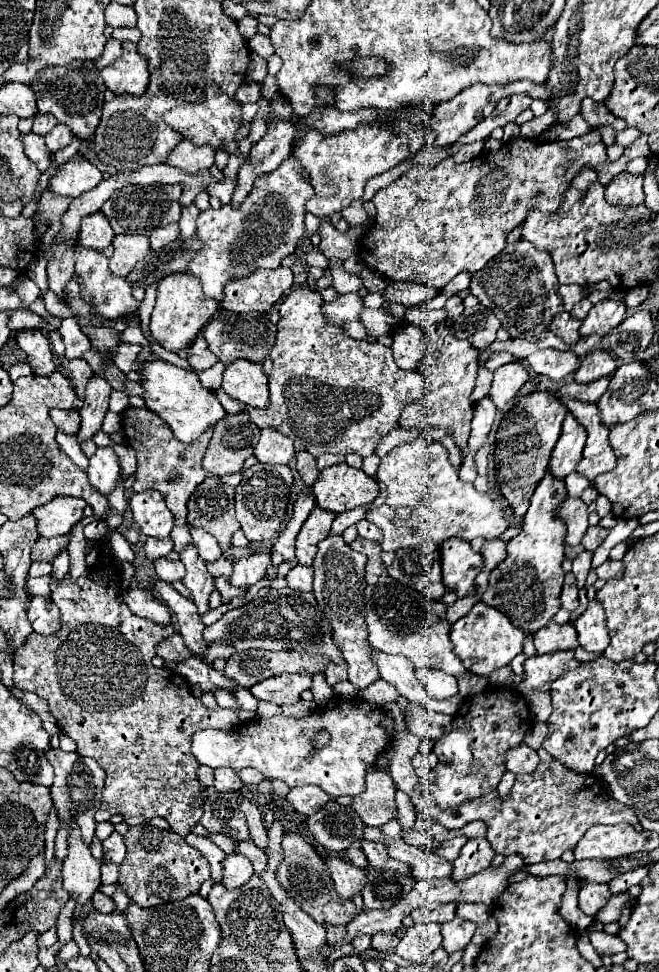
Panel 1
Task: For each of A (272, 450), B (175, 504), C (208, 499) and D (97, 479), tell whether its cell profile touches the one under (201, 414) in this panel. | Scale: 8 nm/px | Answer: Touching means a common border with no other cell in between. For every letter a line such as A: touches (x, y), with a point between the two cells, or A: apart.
A: apart
B: touches (172, 430)
C: apart
D: apart

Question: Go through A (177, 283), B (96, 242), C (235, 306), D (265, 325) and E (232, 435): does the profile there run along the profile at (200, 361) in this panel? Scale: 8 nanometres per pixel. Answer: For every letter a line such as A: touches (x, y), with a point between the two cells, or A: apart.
A: touches (194, 339)
B: apart
C: apart
D: touches (208, 347)
E: apart

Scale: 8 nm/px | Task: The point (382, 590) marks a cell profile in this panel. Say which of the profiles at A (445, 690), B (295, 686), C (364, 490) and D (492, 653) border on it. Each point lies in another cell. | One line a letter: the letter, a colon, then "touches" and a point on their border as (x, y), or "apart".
A: touches (431, 667)
B: apart
C: apart
D: touches (454, 652)

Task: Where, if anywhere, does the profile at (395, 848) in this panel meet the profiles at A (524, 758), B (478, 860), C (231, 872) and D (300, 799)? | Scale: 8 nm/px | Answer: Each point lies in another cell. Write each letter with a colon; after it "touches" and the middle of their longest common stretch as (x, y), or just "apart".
A: apart
B: touches (453, 868)
C: apart
D: apart

